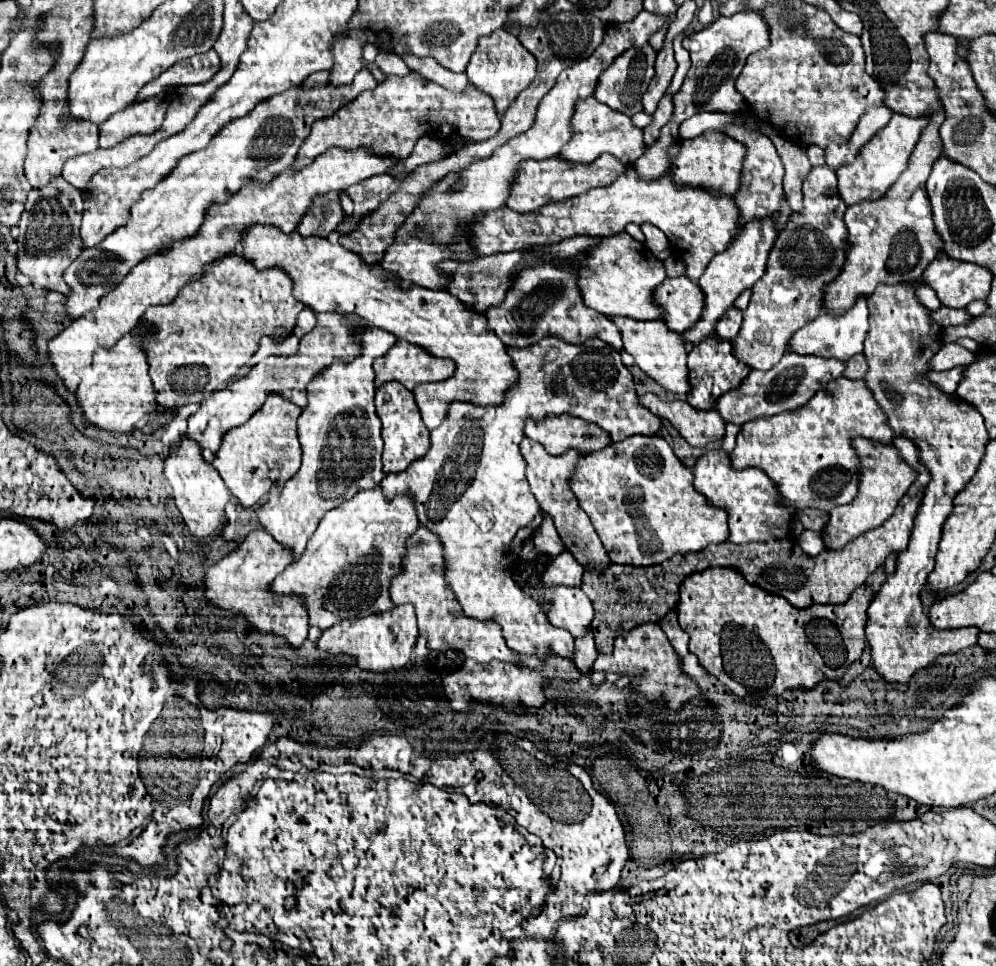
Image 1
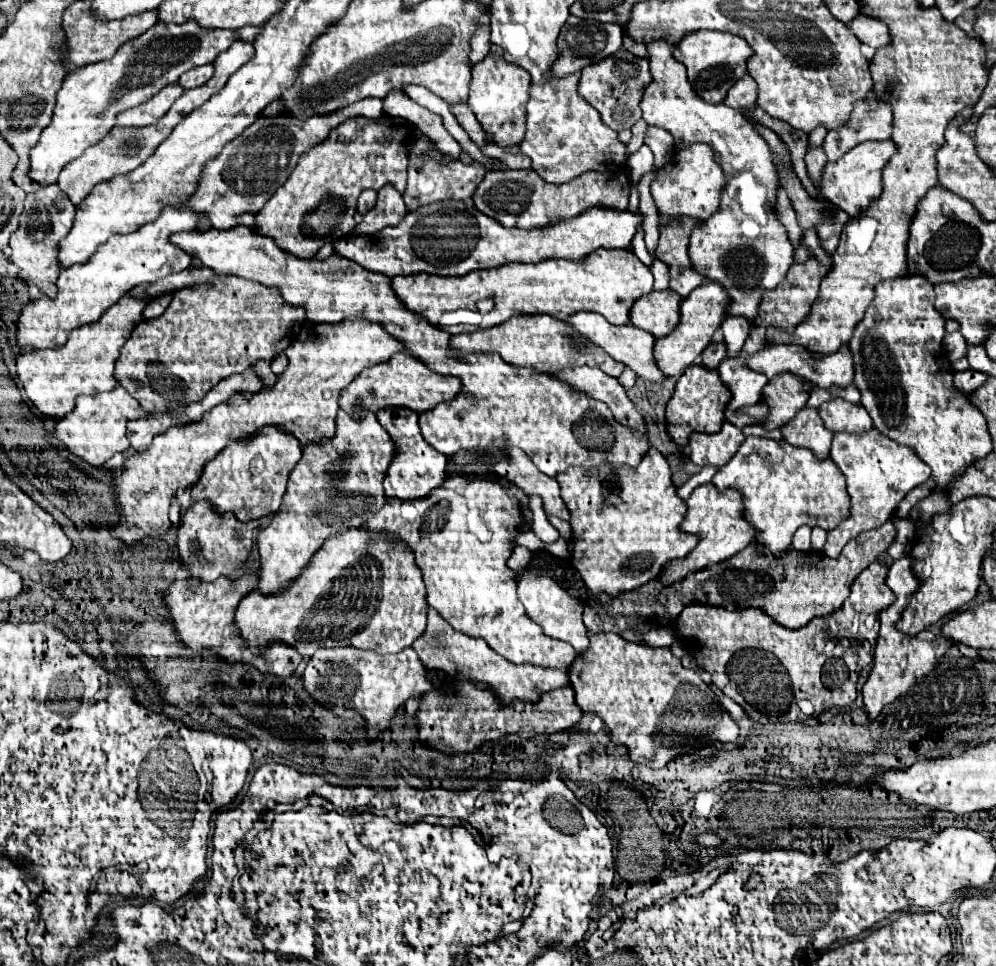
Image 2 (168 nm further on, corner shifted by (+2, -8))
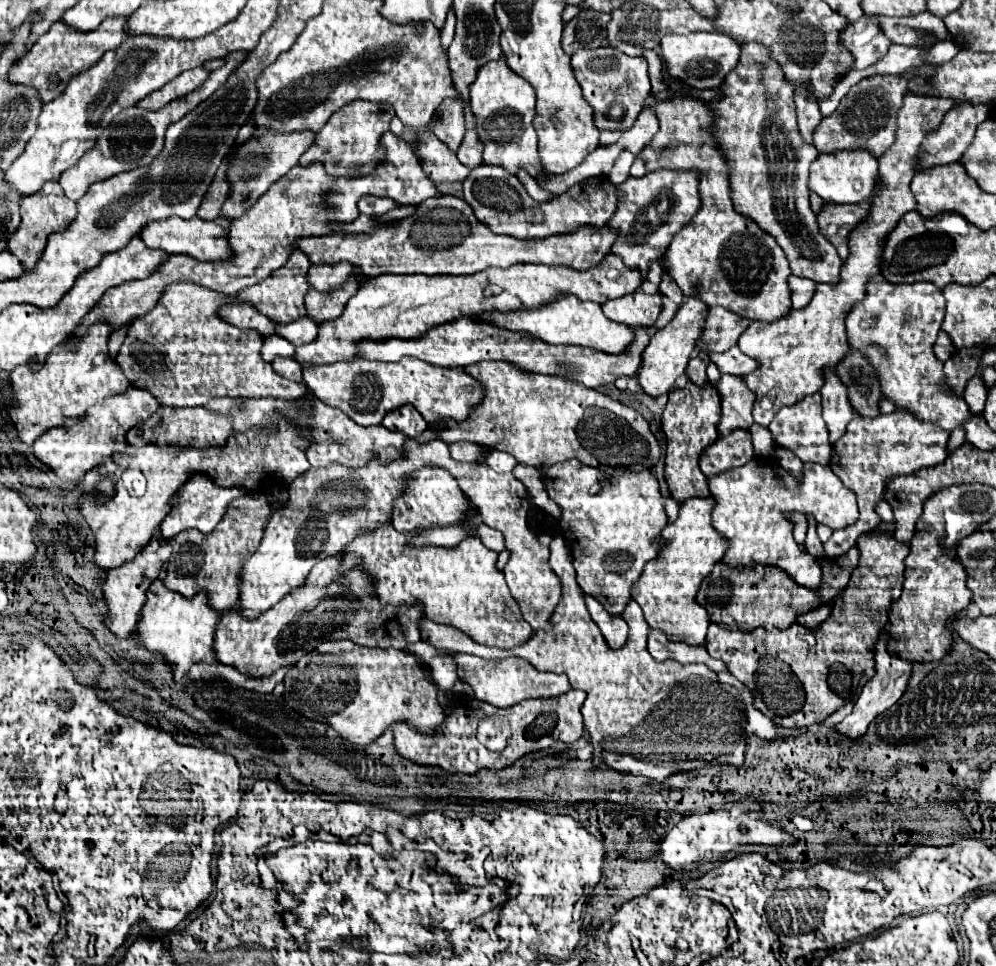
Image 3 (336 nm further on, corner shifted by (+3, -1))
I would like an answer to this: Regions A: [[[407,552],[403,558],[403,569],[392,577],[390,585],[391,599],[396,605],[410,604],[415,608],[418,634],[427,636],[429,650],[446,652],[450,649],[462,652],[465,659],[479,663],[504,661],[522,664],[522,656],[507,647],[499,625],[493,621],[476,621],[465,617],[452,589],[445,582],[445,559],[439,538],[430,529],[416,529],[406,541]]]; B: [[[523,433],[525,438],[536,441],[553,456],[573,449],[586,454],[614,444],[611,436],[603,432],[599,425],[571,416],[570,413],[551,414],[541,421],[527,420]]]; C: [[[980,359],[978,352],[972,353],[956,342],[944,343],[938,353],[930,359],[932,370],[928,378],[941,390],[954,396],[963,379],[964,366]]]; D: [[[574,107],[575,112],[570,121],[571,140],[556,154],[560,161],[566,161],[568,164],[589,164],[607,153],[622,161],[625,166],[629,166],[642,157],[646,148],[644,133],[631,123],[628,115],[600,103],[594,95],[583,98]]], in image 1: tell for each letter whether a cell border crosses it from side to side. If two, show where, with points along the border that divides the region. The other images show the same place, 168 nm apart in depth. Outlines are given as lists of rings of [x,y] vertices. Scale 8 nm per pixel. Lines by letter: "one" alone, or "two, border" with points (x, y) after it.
A: one
B: one
C: two, border (963, 366), (955, 366), (942, 371), (932, 370)
D: one

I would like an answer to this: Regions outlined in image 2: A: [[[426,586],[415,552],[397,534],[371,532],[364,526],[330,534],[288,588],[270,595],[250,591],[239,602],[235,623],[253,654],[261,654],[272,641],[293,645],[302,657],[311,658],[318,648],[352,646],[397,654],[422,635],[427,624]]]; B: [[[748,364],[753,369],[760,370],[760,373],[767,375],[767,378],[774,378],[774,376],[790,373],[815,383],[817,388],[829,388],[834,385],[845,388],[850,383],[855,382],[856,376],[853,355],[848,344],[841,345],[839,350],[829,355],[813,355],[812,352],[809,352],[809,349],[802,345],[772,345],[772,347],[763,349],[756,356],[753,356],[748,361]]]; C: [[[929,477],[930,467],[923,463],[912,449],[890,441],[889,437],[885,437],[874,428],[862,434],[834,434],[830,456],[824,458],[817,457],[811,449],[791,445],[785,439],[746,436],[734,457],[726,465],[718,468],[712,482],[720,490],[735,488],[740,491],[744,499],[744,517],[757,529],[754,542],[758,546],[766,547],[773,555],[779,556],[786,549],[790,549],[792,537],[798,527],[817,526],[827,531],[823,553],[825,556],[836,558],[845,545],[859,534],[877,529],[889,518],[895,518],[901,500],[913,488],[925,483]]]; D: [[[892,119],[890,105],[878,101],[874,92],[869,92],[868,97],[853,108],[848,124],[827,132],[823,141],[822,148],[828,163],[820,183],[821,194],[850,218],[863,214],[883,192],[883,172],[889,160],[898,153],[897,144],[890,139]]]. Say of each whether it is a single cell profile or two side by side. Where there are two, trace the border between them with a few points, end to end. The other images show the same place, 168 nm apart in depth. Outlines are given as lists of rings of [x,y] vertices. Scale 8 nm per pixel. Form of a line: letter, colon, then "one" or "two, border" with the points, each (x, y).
A: one
B: one
C: two, border (831, 455), (845, 479), (849, 512), (827, 532)
D: two, border (889, 138), (864, 140), (839, 159), (828, 162)

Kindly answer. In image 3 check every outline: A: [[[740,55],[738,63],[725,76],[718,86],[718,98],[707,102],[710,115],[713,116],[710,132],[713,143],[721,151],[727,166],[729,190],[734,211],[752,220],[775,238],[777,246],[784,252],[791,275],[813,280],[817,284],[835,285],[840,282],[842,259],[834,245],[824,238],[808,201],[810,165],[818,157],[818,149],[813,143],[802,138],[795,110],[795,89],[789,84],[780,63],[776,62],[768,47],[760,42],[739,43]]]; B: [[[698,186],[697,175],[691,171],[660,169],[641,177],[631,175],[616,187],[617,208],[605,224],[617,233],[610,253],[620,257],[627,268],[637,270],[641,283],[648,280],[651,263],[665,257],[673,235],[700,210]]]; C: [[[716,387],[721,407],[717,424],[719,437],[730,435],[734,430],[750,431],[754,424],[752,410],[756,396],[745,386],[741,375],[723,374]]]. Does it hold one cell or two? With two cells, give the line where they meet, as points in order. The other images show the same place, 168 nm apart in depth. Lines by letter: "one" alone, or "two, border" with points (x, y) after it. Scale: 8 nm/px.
A: one
B: one
C: one

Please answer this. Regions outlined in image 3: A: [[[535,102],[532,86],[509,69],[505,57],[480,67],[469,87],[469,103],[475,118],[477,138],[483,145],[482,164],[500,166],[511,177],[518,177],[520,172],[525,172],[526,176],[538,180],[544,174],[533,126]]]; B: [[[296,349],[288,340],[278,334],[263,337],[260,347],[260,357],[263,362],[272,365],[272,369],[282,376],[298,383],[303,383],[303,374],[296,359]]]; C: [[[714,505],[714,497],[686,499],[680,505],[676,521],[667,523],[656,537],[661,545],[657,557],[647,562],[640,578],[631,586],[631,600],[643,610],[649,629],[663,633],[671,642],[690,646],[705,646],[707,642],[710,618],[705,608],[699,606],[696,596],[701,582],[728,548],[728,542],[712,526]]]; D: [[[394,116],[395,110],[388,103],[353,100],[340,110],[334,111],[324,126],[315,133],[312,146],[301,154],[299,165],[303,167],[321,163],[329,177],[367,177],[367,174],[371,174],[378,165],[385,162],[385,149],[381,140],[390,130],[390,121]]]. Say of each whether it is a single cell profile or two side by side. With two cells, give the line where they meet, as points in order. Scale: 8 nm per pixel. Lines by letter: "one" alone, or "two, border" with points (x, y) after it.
A: one
B: two, border (295, 359), (278, 356), (270, 364)
C: one
D: one

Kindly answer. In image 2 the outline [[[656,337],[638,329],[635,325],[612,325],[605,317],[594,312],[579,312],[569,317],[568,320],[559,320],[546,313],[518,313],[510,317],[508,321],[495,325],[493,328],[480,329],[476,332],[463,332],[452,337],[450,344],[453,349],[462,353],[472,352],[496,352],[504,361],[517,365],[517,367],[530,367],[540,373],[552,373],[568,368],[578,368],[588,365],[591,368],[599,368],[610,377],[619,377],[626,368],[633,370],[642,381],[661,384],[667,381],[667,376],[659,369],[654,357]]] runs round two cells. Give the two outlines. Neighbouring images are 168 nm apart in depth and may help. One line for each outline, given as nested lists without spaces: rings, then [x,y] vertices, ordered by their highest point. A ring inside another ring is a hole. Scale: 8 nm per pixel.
[[[589,311],[576,313],[568,318],[568,323],[586,340],[599,345],[609,353],[609,356],[626,365],[626,368],[633,370],[640,380],[658,384],[667,381],[667,376],[664,375],[655,362],[654,346],[656,337],[654,334],[638,329],[637,326],[632,324],[624,326],[612,325],[599,313]]]
[[[518,313],[517,316],[510,317],[508,321],[493,328],[456,334],[450,344],[453,349],[462,353],[496,352],[511,365],[530,367],[540,373],[550,374],[558,370],[588,365],[591,368],[599,368],[610,377],[619,377],[626,369],[626,365],[609,356],[599,345],[580,335],[568,320],[559,320],[546,313]]]

